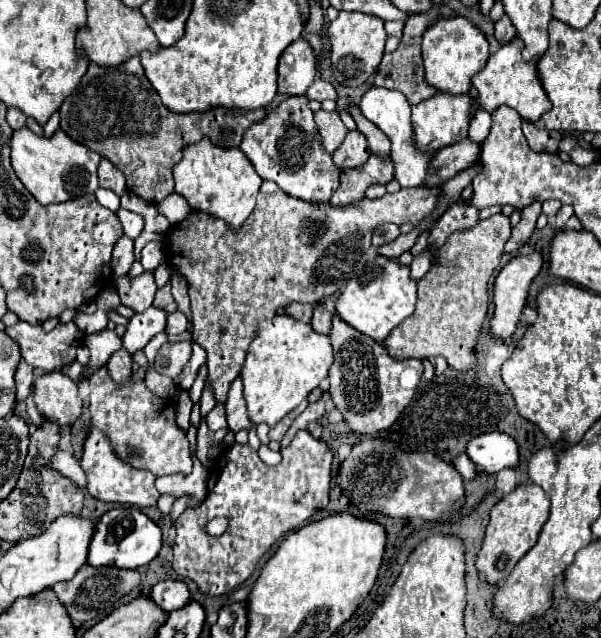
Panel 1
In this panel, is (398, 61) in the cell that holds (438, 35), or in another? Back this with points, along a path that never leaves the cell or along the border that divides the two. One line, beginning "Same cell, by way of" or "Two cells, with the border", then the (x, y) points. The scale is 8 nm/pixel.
Two cells, with the border (438, 90), (425, 80), (421, 38), (424, 31), (445, 14)

